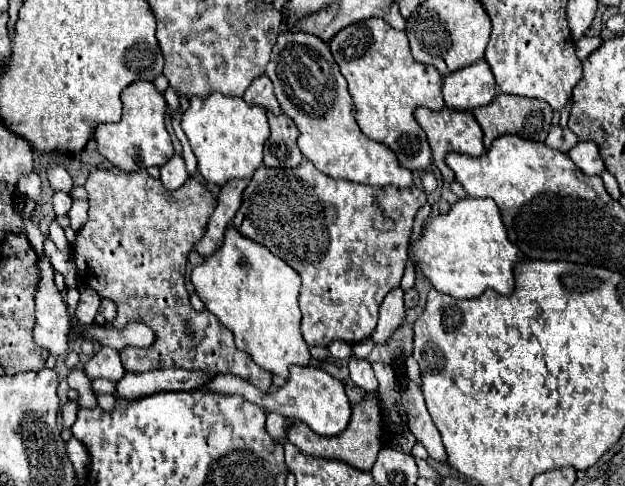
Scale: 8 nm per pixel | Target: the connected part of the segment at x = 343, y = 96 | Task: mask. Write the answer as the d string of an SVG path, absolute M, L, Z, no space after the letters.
M282 31L272 49L266 75L274 83L274 93L282 111L294 119L300 137L298 147L316 169L334 179L348 179L364 185L410 187L412 173L402 167L396 155L382 143L368 139L356 119L346 79L342 77L328 43L302 31Z

